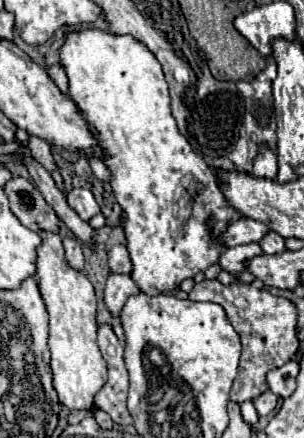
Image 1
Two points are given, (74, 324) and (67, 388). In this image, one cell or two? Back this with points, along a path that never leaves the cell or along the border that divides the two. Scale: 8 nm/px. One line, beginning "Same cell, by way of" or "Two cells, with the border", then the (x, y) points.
Same cell, by way of (71, 367)

